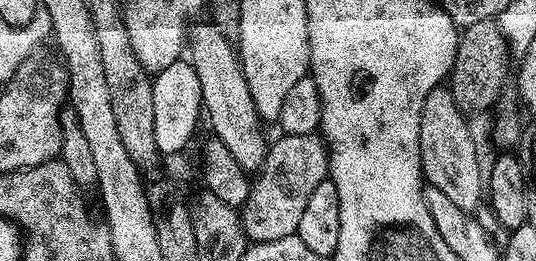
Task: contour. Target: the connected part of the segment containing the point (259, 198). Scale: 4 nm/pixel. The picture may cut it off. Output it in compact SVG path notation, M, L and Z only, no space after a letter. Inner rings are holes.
M310 132L296 136L280 135L280 140L270 145L267 149L265 162L260 166L257 175L251 184L251 192L241 207L243 229L248 241L254 243L275 242L279 238L298 233L301 226L301 217L305 211L309 197L321 182L329 176L329 149L322 135Z

